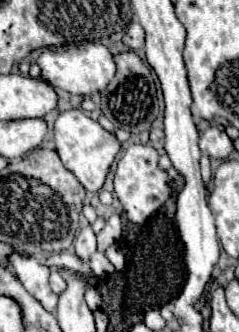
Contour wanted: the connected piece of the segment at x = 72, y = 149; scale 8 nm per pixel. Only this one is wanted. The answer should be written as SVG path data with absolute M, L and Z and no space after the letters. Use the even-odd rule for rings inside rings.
M79 108L61 112L59 118L55 120L53 132L55 132L57 152L59 152L61 160L65 162L65 168L77 176L77 180L85 186L87 192L99 192L105 182L105 176L121 148L115 134L109 134L107 130L103 130L97 120L91 120Z

